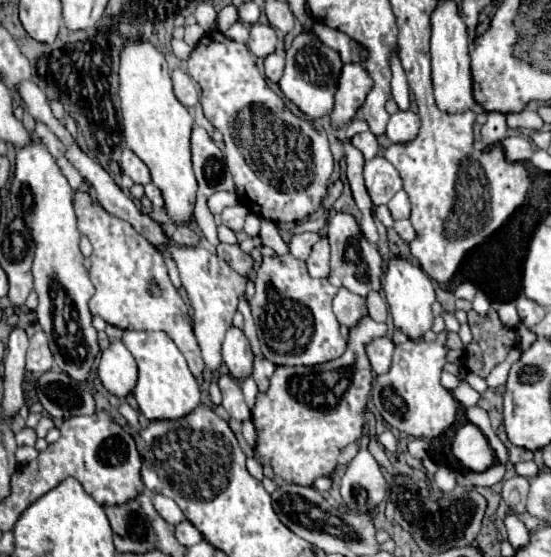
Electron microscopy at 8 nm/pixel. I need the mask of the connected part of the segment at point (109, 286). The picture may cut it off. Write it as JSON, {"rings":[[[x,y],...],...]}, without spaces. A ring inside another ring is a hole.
{"rings":[[[85,190],[75,192],[73,206],[77,214],[79,232],[87,236],[89,242],[93,244],[89,278],[95,286],[95,294],[89,300],[91,314],[101,316],[107,324],[123,328],[123,330],[167,332],[169,338],[177,344],[177,348],[187,358],[187,364],[193,376],[197,378],[197,382],[203,384],[205,362],[201,360],[201,350],[191,328],[187,306],[167,276],[167,266],[165,266],[163,256],[157,254],[157,248],[151,246],[139,232],[135,232],[129,222],[105,212],[101,204],[91,198],[89,192]],[[153,282],[157,282],[157,286],[161,288],[159,296],[151,294]]]}

